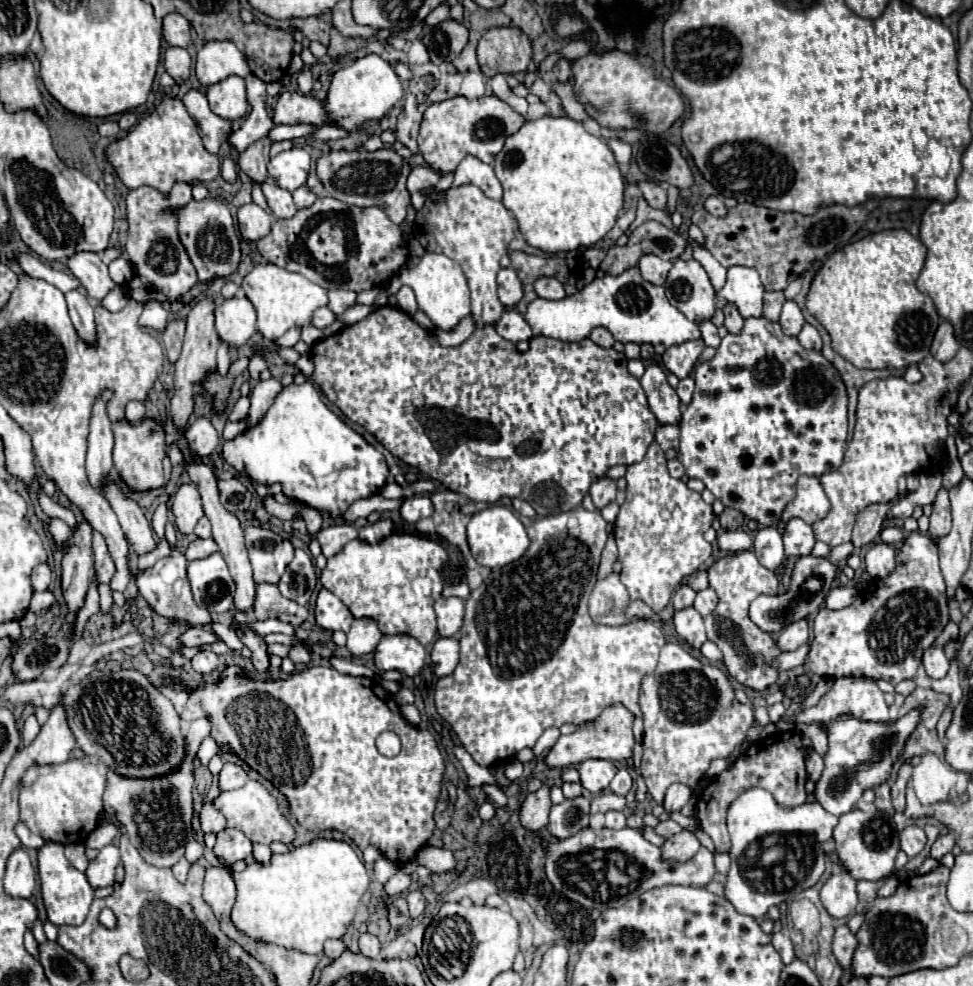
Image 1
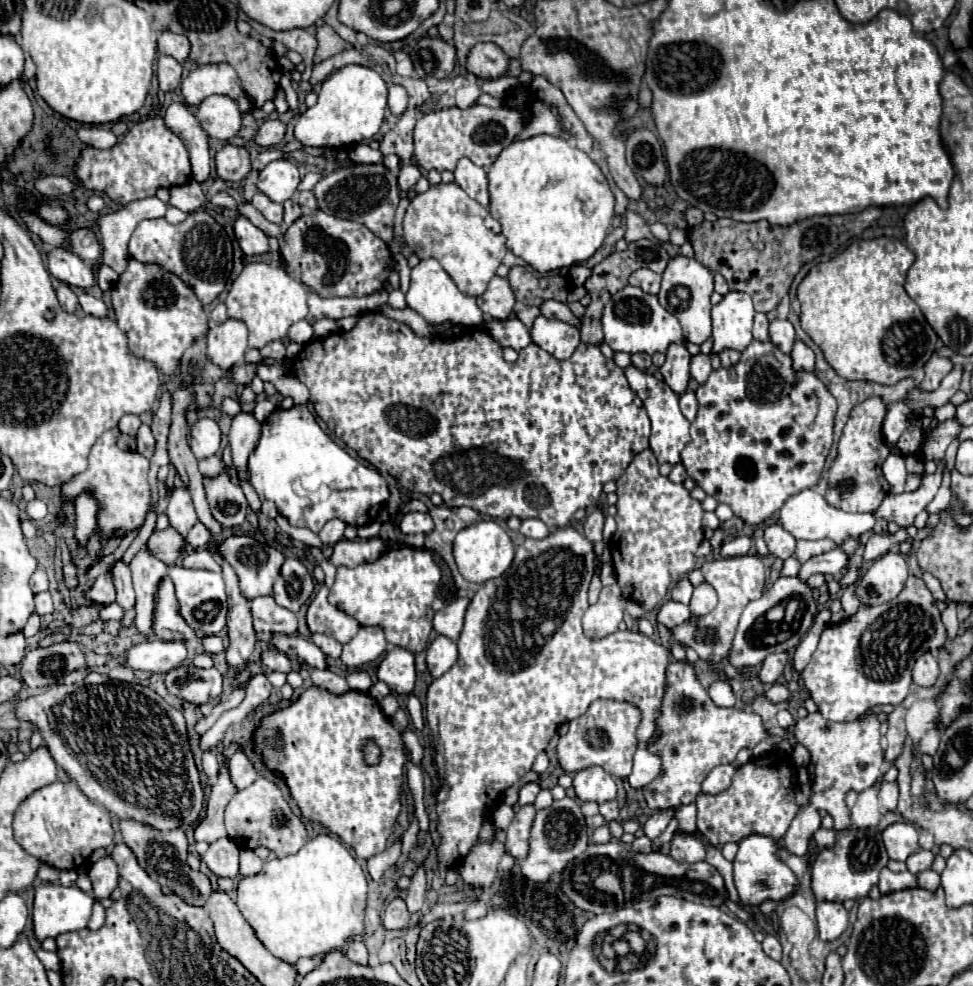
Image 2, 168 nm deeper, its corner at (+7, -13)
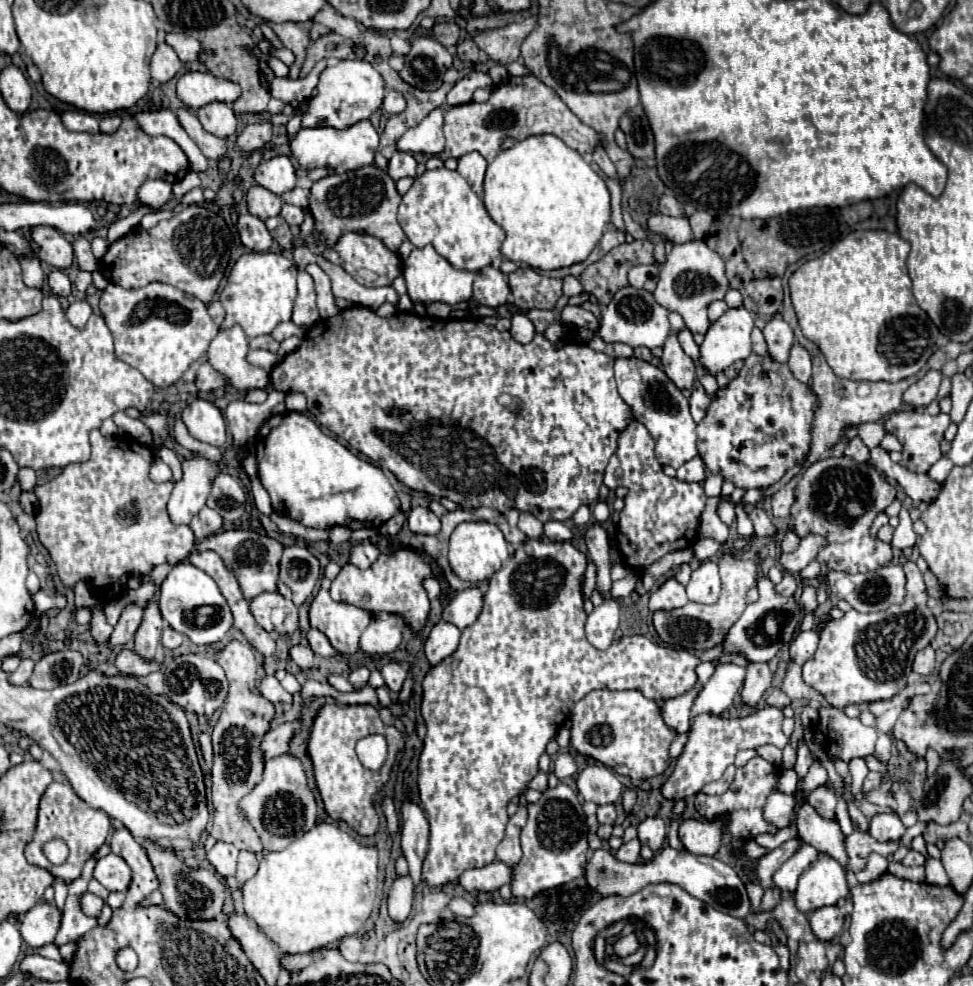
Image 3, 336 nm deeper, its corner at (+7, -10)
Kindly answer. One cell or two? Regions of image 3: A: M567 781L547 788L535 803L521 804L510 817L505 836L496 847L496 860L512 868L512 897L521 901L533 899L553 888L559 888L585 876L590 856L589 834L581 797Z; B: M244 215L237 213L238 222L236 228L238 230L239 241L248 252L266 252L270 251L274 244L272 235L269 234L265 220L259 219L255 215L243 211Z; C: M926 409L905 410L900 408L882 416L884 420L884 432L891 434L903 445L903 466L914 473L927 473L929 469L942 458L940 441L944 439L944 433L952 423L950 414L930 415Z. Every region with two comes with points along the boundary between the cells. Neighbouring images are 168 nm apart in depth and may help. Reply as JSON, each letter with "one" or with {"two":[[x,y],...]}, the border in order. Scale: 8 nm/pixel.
{"A":{"two":[[525,804],[527,812],[526,821],[519,833],[521,855],[512,867]]},"B":"one","C":"one"}

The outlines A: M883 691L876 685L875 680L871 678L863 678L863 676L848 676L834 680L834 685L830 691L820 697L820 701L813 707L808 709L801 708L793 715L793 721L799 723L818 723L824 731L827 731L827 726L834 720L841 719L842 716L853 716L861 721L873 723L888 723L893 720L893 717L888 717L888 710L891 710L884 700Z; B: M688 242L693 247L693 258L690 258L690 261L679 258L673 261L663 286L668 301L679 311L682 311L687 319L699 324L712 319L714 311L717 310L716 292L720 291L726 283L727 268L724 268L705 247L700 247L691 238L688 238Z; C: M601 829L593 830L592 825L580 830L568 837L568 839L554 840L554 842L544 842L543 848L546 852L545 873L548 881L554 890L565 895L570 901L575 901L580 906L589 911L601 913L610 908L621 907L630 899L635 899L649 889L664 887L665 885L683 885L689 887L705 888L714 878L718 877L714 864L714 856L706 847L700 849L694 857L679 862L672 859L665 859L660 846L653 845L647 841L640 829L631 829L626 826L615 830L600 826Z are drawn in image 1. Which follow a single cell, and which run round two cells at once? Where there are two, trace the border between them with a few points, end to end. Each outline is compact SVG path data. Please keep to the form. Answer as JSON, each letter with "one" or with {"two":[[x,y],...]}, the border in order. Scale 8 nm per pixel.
{"A":"one","B":{"two":[[693,258],[703,266],[711,284],[717,291]]},"C":"one"}

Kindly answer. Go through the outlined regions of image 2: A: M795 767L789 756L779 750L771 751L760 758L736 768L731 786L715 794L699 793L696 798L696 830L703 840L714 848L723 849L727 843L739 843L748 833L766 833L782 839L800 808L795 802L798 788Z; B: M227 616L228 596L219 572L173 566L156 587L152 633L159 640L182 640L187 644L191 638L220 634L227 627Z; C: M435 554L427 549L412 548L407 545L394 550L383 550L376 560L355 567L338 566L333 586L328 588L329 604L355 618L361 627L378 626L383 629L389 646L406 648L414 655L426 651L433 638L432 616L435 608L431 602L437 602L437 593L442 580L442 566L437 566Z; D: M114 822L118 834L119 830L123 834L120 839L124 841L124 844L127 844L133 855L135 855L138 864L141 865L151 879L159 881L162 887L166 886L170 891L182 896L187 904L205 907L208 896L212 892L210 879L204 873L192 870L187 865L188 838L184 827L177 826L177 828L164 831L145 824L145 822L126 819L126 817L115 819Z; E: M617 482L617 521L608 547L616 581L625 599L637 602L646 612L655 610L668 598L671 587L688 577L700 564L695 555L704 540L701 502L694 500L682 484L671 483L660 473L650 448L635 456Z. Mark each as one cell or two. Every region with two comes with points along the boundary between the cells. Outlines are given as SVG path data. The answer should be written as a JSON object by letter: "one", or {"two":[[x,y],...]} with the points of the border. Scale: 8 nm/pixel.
{"A":"one","B":{"two":[[169,575],[174,585],[178,612],[199,636]]},"C":"one","D":"one","E":"one"}

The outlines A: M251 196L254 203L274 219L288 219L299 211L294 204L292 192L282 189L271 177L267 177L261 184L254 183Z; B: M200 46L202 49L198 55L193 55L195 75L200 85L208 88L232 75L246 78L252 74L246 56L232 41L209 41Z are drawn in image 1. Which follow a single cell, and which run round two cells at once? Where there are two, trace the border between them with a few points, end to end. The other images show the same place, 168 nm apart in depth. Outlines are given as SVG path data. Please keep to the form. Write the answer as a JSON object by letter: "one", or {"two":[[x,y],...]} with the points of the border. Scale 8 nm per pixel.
{"A":{"two":[[261,184],[263,196],[272,214]]},"B":"one"}

